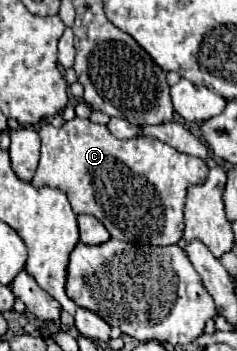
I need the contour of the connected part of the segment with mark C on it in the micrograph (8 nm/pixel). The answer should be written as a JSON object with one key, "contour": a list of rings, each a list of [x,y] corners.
{"contour":[[[74,117],[66,121],[60,129],[52,127],[50,123],[40,127],[40,163],[36,175],[32,179],[34,187],[54,187],[66,193],[74,213],[88,213],[94,215],[98,221],[104,223],[112,239],[126,241],[126,243],[146,243],[146,245],[176,245],[182,239],[184,231],[184,201],[188,187],[204,185],[208,179],[208,167],[202,159],[178,153],[170,145],[154,139],[116,139],[106,125],[92,123],[90,119]]]}

